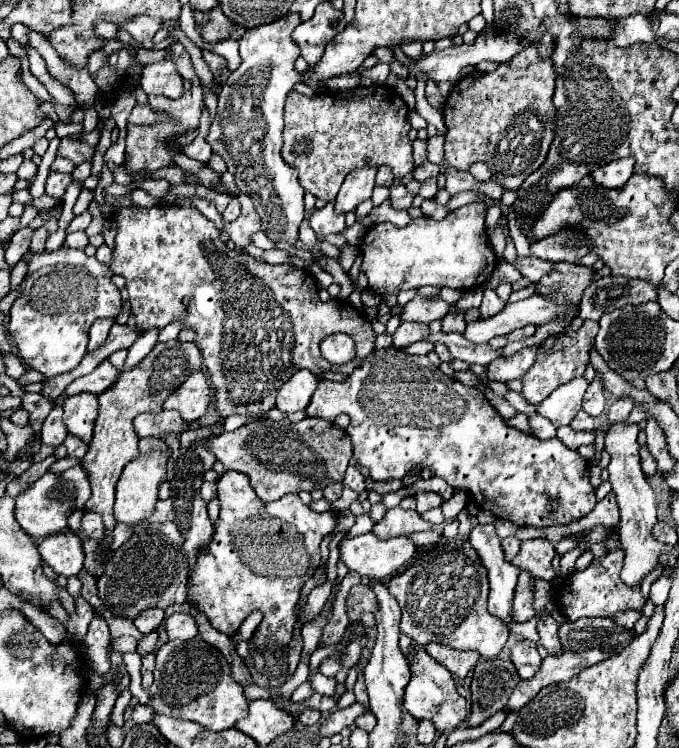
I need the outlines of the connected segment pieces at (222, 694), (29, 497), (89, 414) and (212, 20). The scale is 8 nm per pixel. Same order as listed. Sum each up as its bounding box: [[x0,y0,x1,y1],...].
[[124,636,248,732],[16,464,90,538],[64,394,98,444],[194,8,234,42]]

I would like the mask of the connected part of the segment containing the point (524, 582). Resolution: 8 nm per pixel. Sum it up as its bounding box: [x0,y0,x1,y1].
[512,572,534,622]

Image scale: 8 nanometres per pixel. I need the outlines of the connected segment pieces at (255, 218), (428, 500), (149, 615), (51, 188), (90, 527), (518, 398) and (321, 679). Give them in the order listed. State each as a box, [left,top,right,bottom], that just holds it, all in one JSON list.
[[224,194,261,246],[414,492,442,514],[134,610,164,634],[46,172,72,198],[80,512,104,540],[504,390,537,415],[308,670,336,694]]

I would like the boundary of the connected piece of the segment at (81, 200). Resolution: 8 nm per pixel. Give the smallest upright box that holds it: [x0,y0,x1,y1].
[74,188,94,214]

